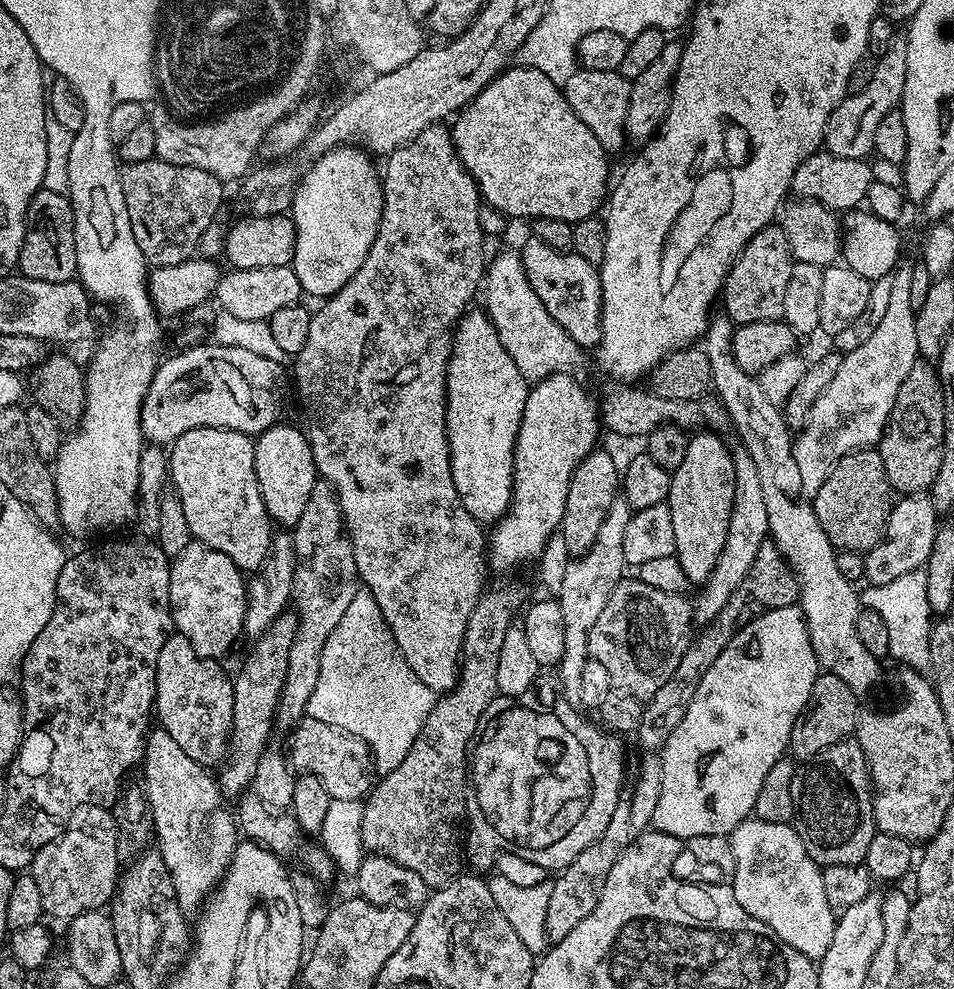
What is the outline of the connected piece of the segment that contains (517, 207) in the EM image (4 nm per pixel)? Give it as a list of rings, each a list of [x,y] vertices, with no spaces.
[[[523,66],[505,68],[462,109],[455,120],[456,125],[451,125],[450,131],[456,152],[465,170],[474,178],[481,201],[487,207],[506,218],[517,216],[525,222],[538,218],[562,218],[562,222],[571,225],[601,211],[610,192],[609,153],[605,152],[602,142],[594,138],[590,126],[574,114],[561,85],[546,78],[546,74]]]

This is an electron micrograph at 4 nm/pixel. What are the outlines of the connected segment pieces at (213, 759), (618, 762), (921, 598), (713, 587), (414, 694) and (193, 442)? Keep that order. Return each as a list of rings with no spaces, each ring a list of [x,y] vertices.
[[[178,634],[168,637],[167,642],[162,646],[162,654],[158,654],[158,670],[156,671],[156,703],[154,705],[154,716],[159,727],[166,730],[166,734],[170,734],[170,738],[174,738],[174,742],[178,742],[178,746],[182,746],[182,750],[186,750],[186,754],[190,754],[190,758],[194,758],[194,762],[205,766],[219,765],[221,761],[228,755],[228,742],[232,734],[232,711],[234,710],[234,693],[232,693],[233,681],[230,676],[220,669],[221,665],[214,660],[204,660],[194,650],[194,646],[190,646],[190,642],[186,642],[186,638],[182,638]]]
[[[561,709],[564,715],[564,724],[568,724],[568,728],[572,728],[572,732],[576,732],[576,736],[580,736],[580,740],[584,740],[584,744],[588,744],[588,760],[592,760],[592,776],[596,776],[595,799],[592,807],[588,808],[588,817],[583,826],[583,837],[577,839],[571,835],[567,839],[554,845],[552,852],[547,852],[538,857],[540,864],[544,869],[555,870],[563,869],[565,864],[574,862],[574,858],[582,850],[586,850],[586,846],[590,846],[590,842],[594,842],[602,834],[604,822],[610,814],[614,814],[614,810],[618,806],[618,802],[622,799],[620,787],[624,784],[624,748],[620,745],[621,737],[613,734],[603,727],[591,724],[587,720],[587,715],[581,711],[577,716],[572,716],[572,712],[568,709]]]
[[[923,568],[910,570],[886,586],[873,584],[859,593],[860,603],[865,608],[874,610],[886,622],[889,638],[888,656],[901,660],[907,669],[921,674],[930,669],[930,630],[934,623],[934,613],[930,610],[930,601],[926,598],[926,574]]]
[[[737,451],[734,455],[734,506],[730,514],[730,530],[726,530],[726,546],[722,546],[722,554],[718,554],[718,562],[710,574],[710,578],[699,589],[700,592],[694,599],[692,618],[697,625],[709,624],[718,618],[722,606],[726,606],[730,594],[738,590],[742,578],[754,566],[754,557],[758,554],[758,546],[762,546],[769,539],[768,519],[766,518],[766,501],[762,495],[762,485],[758,478],[758,470],[746,451]]]
[[[358,590],[346,614],[342,614],[338,626],[334,626],[334,634],[330,634],[330,638],[326,638],[326,646],[322,646],[322,670],[318,684],[314,686],[314,694],[310,694],[307,715],[362,738],[372,749],[375,771],[383,774],[394,770],[398,762],[406,758],[437,699],[437,693],[432,692],[430,686],[414,674],[414,670],[410,670],[382,618],[382,610],[378,610],[378,602],[374,602],[374,594]]]
[[[193,428],[186,434],[182,434],[171,445],[170,448],[170,484],[171,487],[180,496],[182,502],[182,510],[186,510],[186,522],[190,522],[190,530],[193,537],[199,543],[210,546],[214,550],[222,550],[222,554],[226,554],[226,558],[230,558],[230,562],[234,562],[245,573],[252,574],[263,568],[264,561],[268,559],[269,552],[272,551],[272,538],[274,535],[274,525],[268,518],[268,511],[262,502],[262,494],[258,490],[258,478],[254,470],[254,454],[256,449],[253,441],[249,437],[243,436],[240,432],[234,430],[226,430],[225,428]]]

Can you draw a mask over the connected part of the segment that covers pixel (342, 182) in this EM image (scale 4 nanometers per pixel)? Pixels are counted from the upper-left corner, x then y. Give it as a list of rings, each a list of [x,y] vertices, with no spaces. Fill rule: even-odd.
[[[341,146],[319,157],[316,164],[303,177],[299,177],[295,192],[292,193],[290,215],[296,227],[296,245],[292,269],[298,274],[298,282],[305,293],[319,298],[332,296],[354,274],[358,274],[358,266],[366,262],[366,254],[370,254],[370,246],[376,237],[376,231],[382,218],[382,202],[384,201],[384,185],[381,173],[372,165],[373,157],[367,151],[356,146]]]

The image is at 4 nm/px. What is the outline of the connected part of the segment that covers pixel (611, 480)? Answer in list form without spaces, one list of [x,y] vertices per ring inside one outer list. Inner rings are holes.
[[[594,450],[582,460],[570,478],[570,490],[566,490],[566,510],[558,532],[561,537],[564,535],[564,548],[572,558],[586,555],[594,546],[602,521],[622,488],[622,472],[618,464],[616,468],[615,458],[600,451]]]

